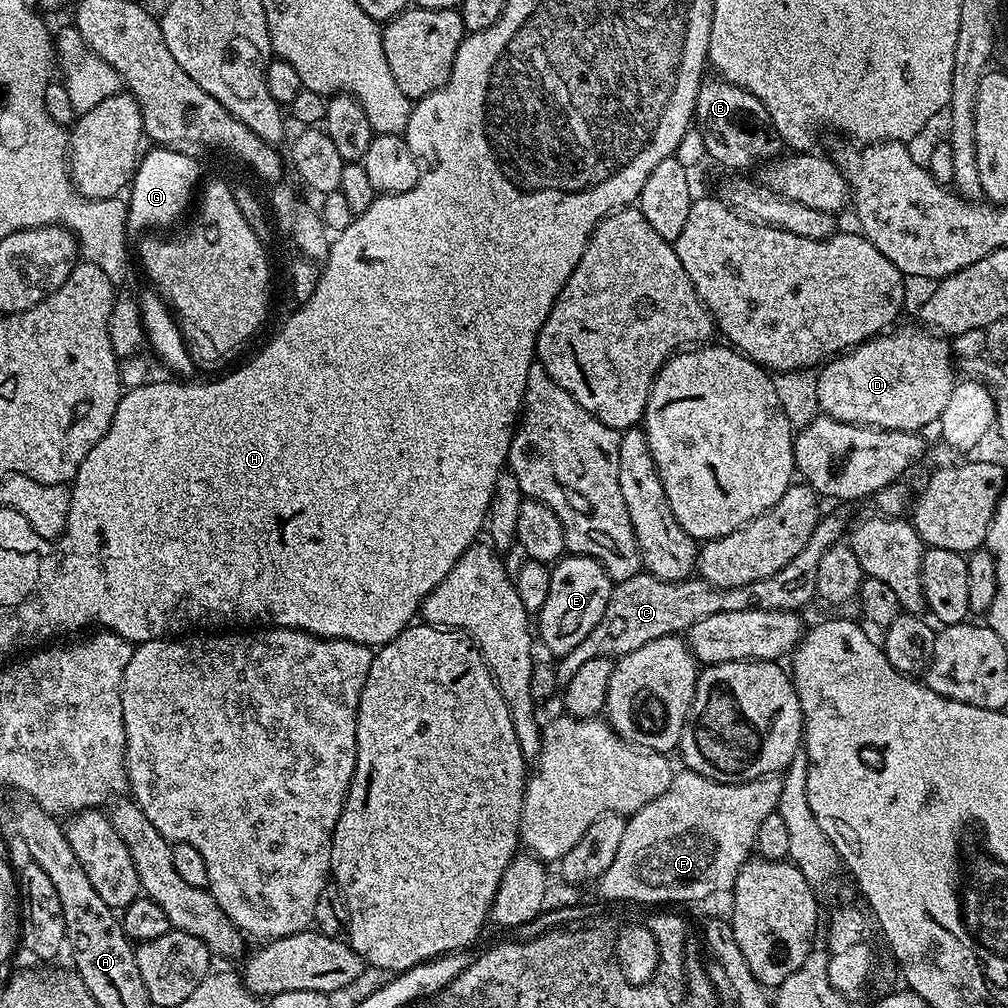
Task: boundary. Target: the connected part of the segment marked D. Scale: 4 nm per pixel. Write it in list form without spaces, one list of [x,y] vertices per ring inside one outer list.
[[[924,326],[900,327],[831,357],[819,369],[817,406],[823,415],[903,432],[920,432],[927,424],[939,421],[950,390],[958,383],[958,376],[952,373],[951,343]]]

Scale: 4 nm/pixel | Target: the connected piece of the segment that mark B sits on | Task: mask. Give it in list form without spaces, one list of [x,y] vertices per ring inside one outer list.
[[[719,78],[705,79],[698,90],[694,124],[702,134],[707,159],[709,161],[712,159],[714,163],[721,164],[724,168],[754,167],[753,169],[755,169],[781,155],[782,141],[771,118],[768,117],[766,106],[762,106],[762,102],[758,98],[754,98],[754,94],[750,94],[744,88],[739,88],[736,84],[728,84]]]

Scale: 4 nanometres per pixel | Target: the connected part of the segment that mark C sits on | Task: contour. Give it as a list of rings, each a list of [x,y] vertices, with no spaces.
[[[840,512],[821,515],[810,534],[810,542],[806,542],[806,546],[802,546],[802,550],[798,550],[782,570],[766,578],[758,578],[758,582],[746,582],[746,586],[717,589],[699,578],[660,580],[643,570],[634,578],[619,581],[613,587],[610,602],[606,602],[606,610],[598,626],[594,626],[594,630],[590,630],[590,634],[570,650],[570,654],[555,661],[557,685],[568,684],[574,673],[590,658],[625,656],[630,654],[630,650],[638,650],[638,646],[646,646],[646,642],[654,638],[687,633],[694,622],[702,622],[702,618],[710,618],[710,614],[730,610],[801,610],[816,596],[816,574],[822,554],[841,543],[849,528],[850,521]]]

